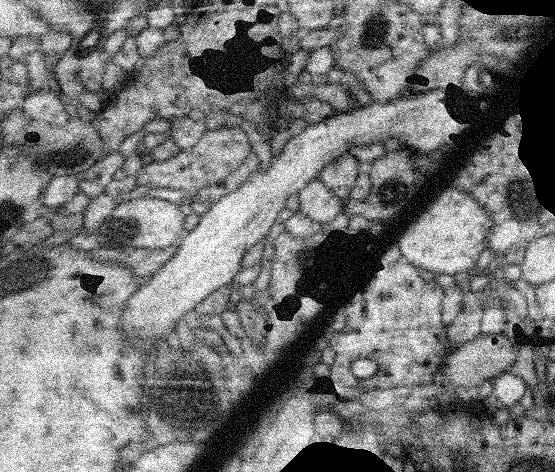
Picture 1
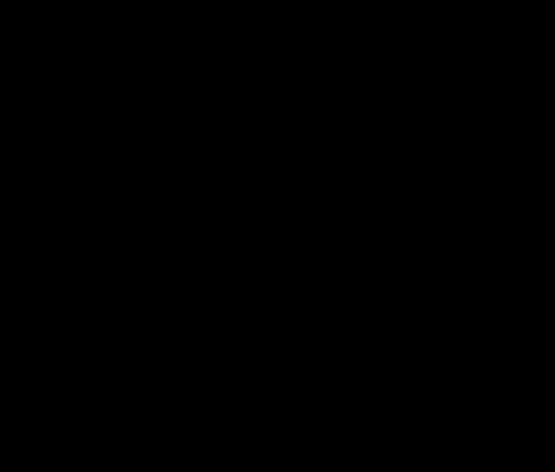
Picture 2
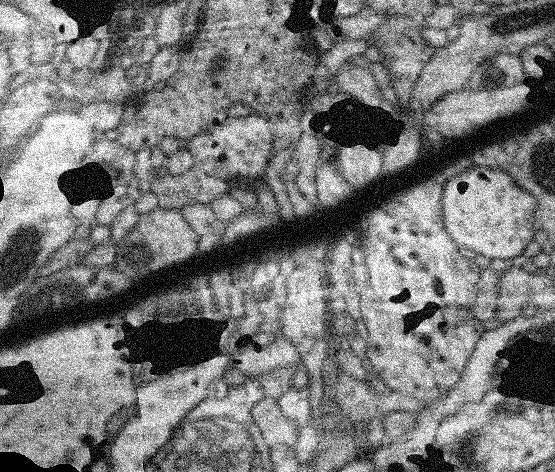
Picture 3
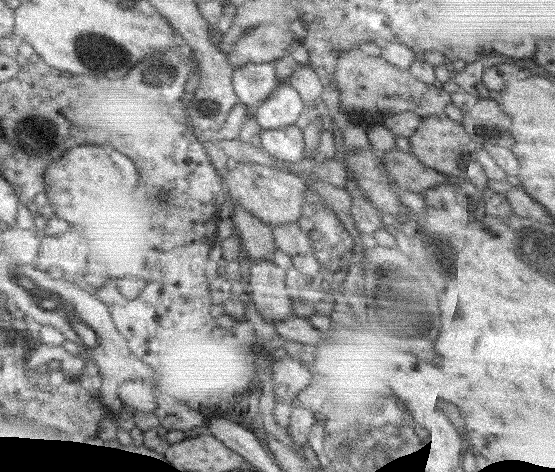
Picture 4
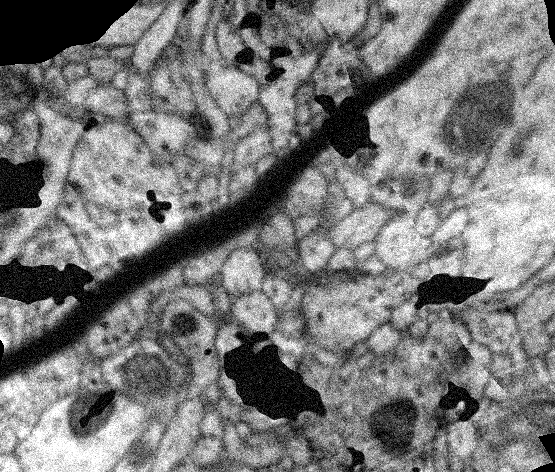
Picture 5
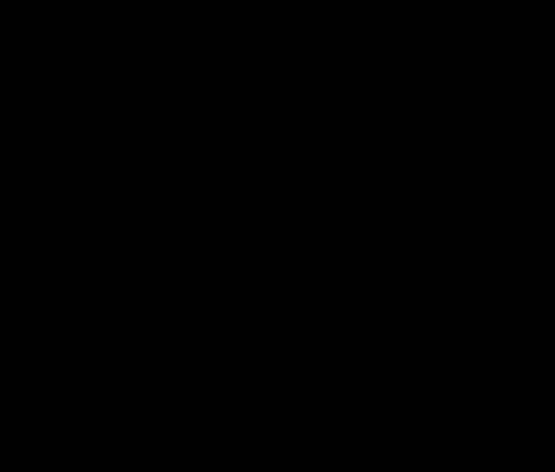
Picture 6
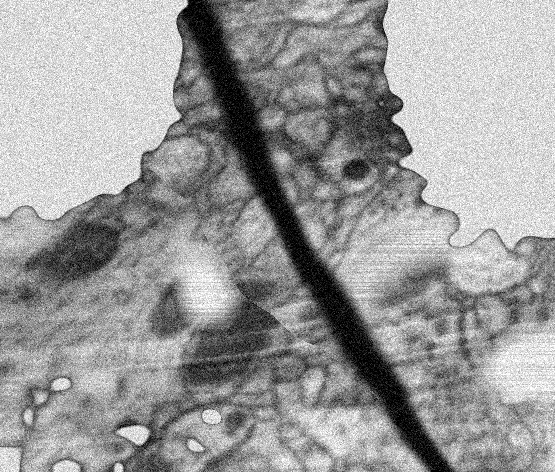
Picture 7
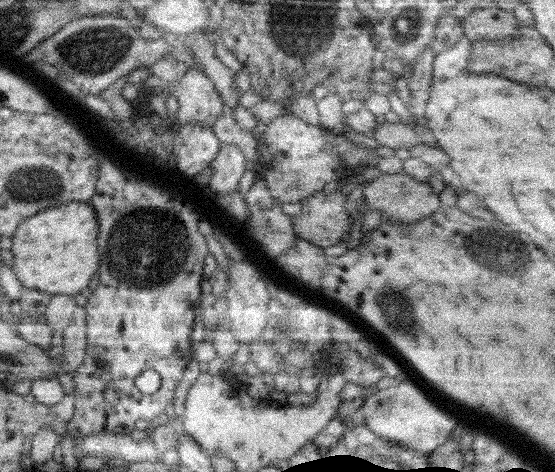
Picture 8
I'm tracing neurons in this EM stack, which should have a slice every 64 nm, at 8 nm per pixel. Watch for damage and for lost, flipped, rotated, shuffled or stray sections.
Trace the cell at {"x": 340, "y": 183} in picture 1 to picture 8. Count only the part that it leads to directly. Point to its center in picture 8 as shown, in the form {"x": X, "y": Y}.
{"x": 194, "y": 151}

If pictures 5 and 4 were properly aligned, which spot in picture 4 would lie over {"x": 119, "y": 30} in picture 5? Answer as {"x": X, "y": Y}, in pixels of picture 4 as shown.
{"x": 202, "y": 451}

